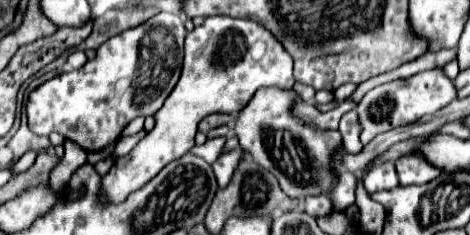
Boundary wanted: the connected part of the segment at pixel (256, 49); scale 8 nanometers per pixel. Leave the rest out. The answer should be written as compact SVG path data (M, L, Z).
M207 16L201 26L195 26L191 34L185 38L185 60L183 60L183 72L175 86L175 90L165 100L163 108L155 114L155 128L123 158L115 162L115 166L101 178L101 204L121 204L127 200L127 196L139 188L143 188L149 180L153 180L169 162L181 158L187 154L195 144L197 124L207 116L215 112L225 114L237 114L241 108L251 100L253 92L261 86L275 86L281 90L293 90L295 78L293 78L293 60L289 52L285 52L285 46L267 30L261 28L261 24L231 16Z

